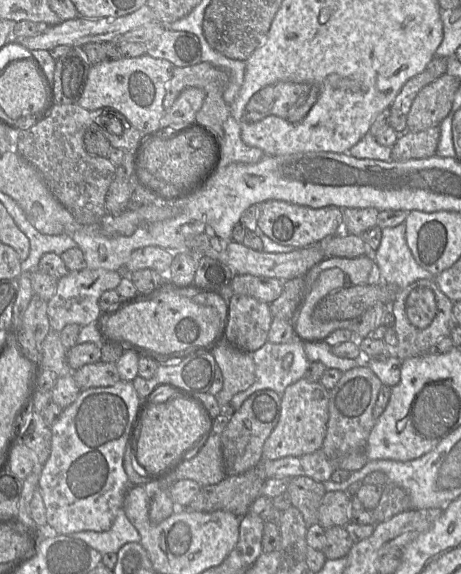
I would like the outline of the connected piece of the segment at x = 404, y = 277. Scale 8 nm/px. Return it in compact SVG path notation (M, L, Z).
M405 223L382 229L379 248L369 254L379 267L381 282L396 290L402 290L418 280L433 279L433 275L414 259L406 241Z

